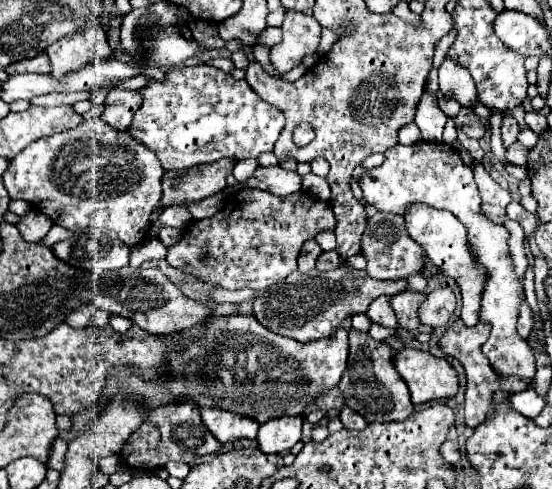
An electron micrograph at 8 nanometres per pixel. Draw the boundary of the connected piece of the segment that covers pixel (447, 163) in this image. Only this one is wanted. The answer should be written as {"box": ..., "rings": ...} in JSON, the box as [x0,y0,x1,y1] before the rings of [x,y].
{"box":[358,143,536,379],"rings":[[[424,143],[420,145],[396,145],[384,151],[384,163],[376,169],[366,171],[358,183],[364,191],[366,203],[374,205],[378,211],[402,215],[410,203],[426,203],[436,209],[446,209],[464,223],[468,231],[468,249],[476,251],[482,267],[488,269],[488,283],[484,285],[484,295],[480,297],[480,321],[490,323],[490,337],[482,347],[482,353],[488,357],[492,369],[500,377],[520,377],[532,379],[536,373],[534,351],[526,339],[516,333],[518,309],[526,301],[524,287],[514,271],[512,253],[510,253],[510,233],[504,225],[490,221],[482,213],[482,199],[474,183],[472,169],[460,159],[458,151],[446,145]]]}

